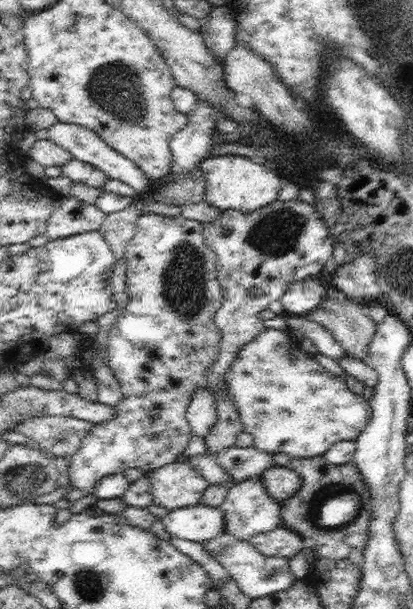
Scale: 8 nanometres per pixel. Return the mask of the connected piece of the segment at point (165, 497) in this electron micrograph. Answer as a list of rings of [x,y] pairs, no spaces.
[[[184,458],[152,471],[151,482],[153,482],[153,488],[155,488],[155,504],[166,507],[171,511],[201,505],[206,497],[207,490],[212,485],[199,467],[193,466],[193,463],[185,461]]]

